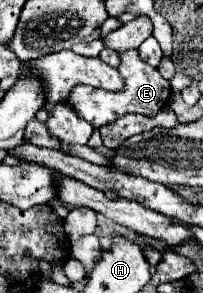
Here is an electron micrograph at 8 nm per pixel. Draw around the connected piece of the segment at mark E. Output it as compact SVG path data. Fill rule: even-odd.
M126 50L120 52L120 66L118 72L124 80L124 88L110 92L110 90L98 90L98 88L86 88L86 86L78 86L74 88L74 92L70 92L68 96L68 104L78 112L80 118L88 120L94 128L100 128L104 124L110 124L114 120L118 120L124 114L144 114L144 116L154 116L158 114L162 108L168 106L170 102L170 82L166 78L162 78L162 74L152 68L150 64L146 64L138 50Z

